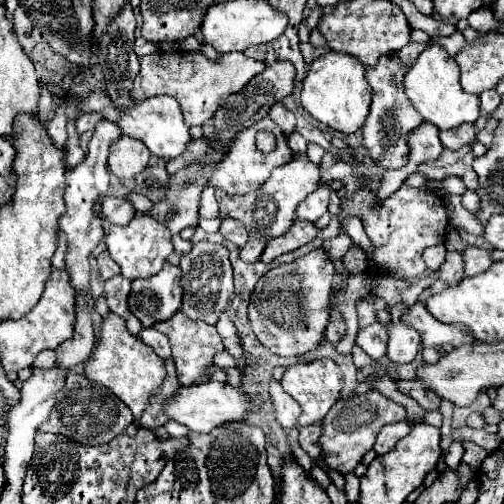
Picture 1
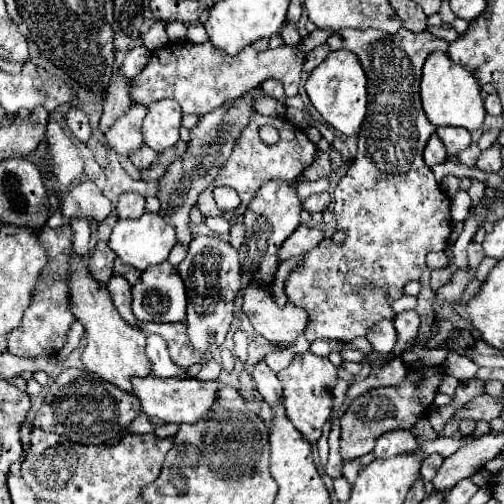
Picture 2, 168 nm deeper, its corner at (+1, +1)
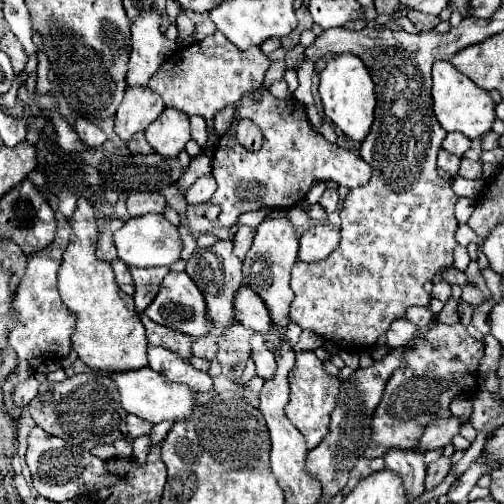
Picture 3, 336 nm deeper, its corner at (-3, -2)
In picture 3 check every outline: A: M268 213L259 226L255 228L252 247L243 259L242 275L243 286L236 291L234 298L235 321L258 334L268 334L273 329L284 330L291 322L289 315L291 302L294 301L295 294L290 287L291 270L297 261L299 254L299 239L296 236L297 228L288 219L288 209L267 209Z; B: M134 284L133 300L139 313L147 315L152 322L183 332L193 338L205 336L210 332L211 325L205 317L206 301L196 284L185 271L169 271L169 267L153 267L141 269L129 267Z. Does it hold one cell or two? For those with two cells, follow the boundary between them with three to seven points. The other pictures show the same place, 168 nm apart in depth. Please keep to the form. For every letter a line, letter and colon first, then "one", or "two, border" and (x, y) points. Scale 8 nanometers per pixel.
A: two, border (243, 285), (247, 285), (263, 302), (274, 328)
B: two, border (169, 271), (161, 281), (154, 297), (141, 313)

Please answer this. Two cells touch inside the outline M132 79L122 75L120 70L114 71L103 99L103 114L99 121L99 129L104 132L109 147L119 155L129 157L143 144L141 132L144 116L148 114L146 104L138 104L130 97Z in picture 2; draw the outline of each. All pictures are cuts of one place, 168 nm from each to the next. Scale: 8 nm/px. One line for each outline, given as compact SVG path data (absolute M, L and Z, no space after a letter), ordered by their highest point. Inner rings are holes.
M120 70L114 71L103 99L103 114L99 121L99 129L106 132L116 123L116 120L124 115L128 107L132 105L130 86L132 79L122 75Z
M132 102L114 126L104 132L109 147L119 155L129 157L143 144L141 132L144 116L148 114L146 104Z

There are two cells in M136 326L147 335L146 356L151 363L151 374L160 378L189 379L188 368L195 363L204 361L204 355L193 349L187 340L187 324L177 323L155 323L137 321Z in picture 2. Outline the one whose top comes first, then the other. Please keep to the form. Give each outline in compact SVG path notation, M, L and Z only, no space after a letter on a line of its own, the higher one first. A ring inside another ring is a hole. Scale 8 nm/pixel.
M137 321L136 326L142 330L145 335L160 335L167 344L169 354L176 364L188 369L195 363L204 361L204 355L193 349L189 340L187 340L187 324L185 322L177 323L155 323Z
M160 335L147 336L146 356L151 363L151 374L160 378L189 379L188 369L172 360L167 344Z

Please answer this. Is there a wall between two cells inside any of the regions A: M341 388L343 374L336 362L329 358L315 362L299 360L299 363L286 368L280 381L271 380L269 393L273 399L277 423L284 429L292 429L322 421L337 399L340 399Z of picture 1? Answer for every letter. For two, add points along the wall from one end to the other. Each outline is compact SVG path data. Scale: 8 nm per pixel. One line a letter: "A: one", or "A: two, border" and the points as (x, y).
A: two, border (280, 381), (280, 385), (300, 408), (301, 411), (297, 421), (298, 426)

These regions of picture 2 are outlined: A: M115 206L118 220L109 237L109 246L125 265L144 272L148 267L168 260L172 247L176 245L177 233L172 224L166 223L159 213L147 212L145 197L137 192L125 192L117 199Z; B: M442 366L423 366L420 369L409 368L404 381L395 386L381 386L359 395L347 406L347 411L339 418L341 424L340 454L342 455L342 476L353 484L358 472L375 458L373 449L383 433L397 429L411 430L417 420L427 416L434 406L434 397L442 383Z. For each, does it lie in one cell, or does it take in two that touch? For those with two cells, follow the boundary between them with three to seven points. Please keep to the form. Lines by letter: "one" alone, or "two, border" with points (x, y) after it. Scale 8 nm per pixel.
A: two, border (146, 212), (138, 218), (119, 219)
B: two, border (372, 452), (357, 457), (343, 460)

